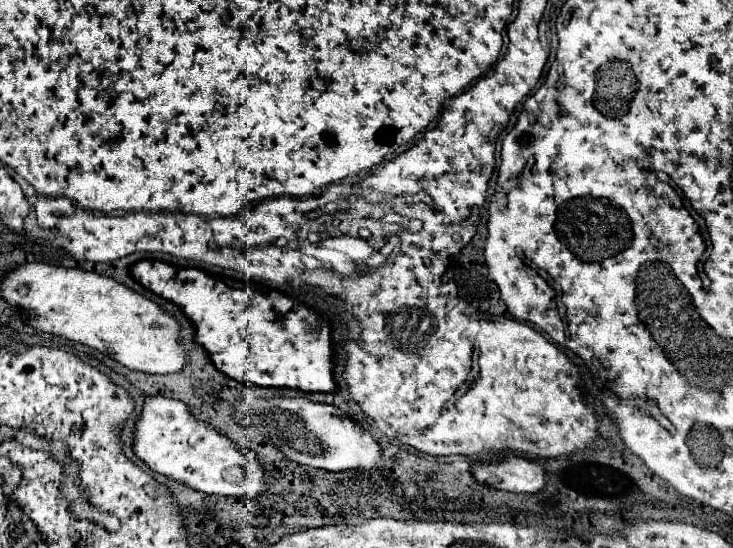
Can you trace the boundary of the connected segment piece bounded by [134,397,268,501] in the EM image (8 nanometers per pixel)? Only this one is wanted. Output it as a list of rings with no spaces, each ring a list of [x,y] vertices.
[[[146,399],[142,417],[136,423],[134,451],[152,471],[208,495],[230,495],[258,501],[268,491],[268,481],[264,479],[266,471],[258,455],[254,451],[242,451],[236,441],[220,433],[214,425],[198,419],[188,405],[178,399]]]

